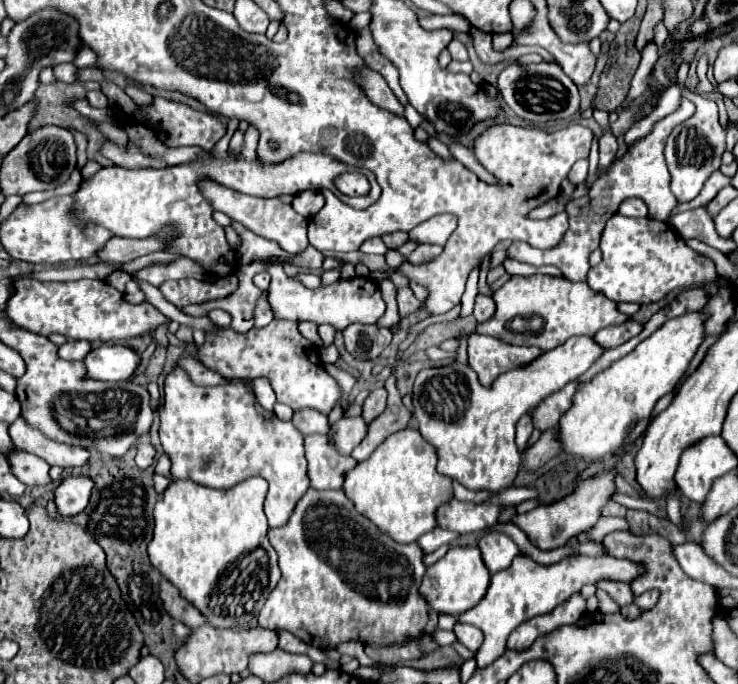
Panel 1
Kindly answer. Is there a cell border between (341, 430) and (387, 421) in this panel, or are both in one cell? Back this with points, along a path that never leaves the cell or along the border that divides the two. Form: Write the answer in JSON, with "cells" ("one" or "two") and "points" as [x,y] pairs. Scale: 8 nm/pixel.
{"cells":"two","points":[[351,455],[354,448],[359,446],[360,442],[368,435],[369,423]]}

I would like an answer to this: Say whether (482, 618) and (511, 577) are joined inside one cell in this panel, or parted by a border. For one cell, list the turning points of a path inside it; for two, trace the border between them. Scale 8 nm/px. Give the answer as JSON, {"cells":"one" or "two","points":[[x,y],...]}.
{"cells":"one","points":[[501,600]]}

